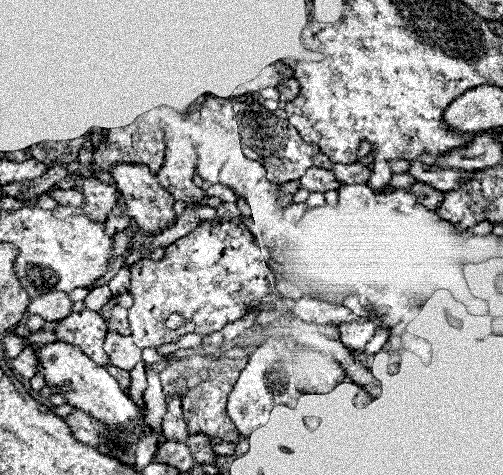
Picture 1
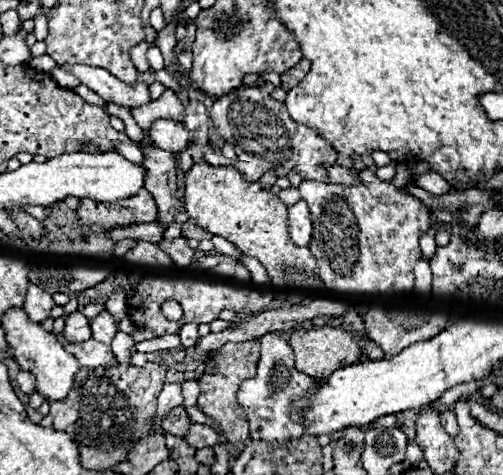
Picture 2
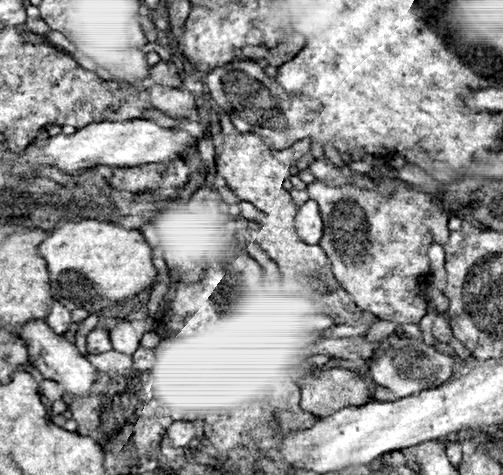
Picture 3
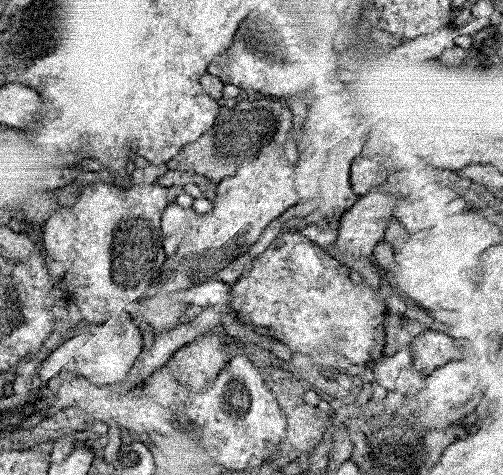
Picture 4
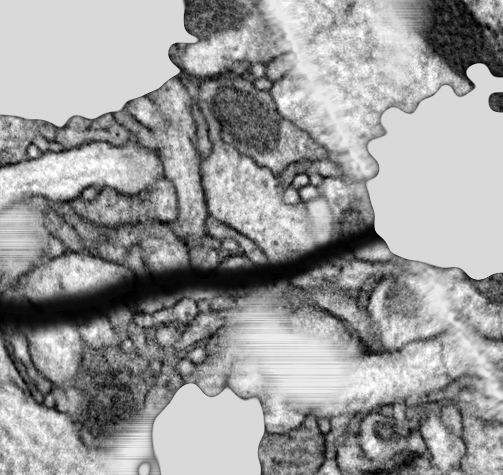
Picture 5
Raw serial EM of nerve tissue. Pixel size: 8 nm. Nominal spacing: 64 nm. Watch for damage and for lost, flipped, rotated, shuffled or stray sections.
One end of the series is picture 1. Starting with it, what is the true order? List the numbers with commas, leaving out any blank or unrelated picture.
1, 4, 5, 2, 3

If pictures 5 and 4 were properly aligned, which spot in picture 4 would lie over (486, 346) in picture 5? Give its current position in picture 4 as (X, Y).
(1, 379)

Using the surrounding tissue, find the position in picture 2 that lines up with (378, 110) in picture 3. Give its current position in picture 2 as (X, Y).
(400, 115)

